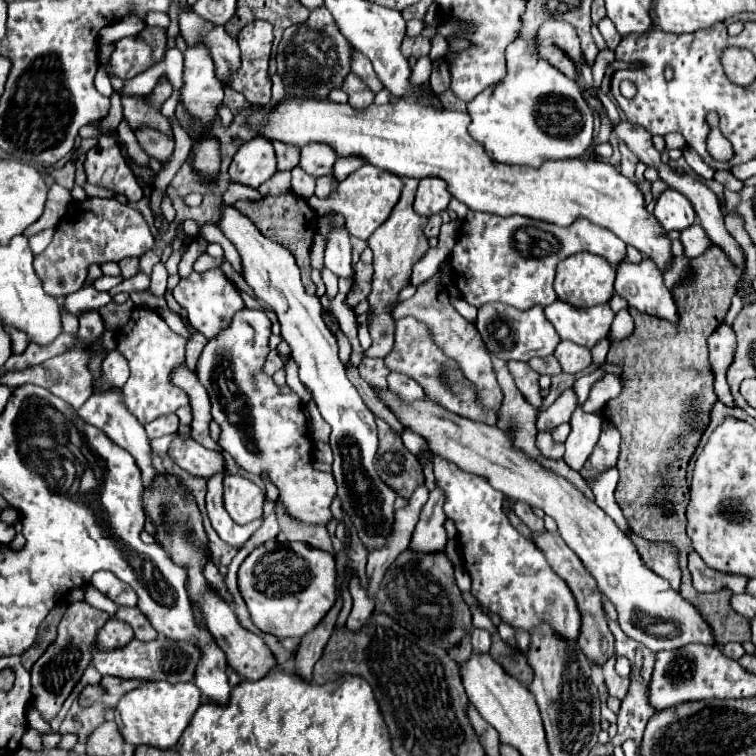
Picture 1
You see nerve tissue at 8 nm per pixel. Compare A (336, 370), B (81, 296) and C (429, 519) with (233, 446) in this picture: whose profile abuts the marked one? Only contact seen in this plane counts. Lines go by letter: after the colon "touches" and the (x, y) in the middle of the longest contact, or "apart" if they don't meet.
A: touches (335, 483)
B: apart
C: apart

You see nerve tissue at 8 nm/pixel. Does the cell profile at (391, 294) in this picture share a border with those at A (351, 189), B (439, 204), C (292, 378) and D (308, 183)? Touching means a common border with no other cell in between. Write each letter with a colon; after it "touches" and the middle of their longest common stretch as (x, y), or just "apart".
A: touches (391, 210)
B: touches (412, 204)
C: apart
D: apart

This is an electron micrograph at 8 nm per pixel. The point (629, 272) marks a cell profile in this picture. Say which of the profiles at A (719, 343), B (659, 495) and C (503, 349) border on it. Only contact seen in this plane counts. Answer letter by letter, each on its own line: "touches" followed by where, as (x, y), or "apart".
A: apart
B: touches (660, 317)
C: apart

